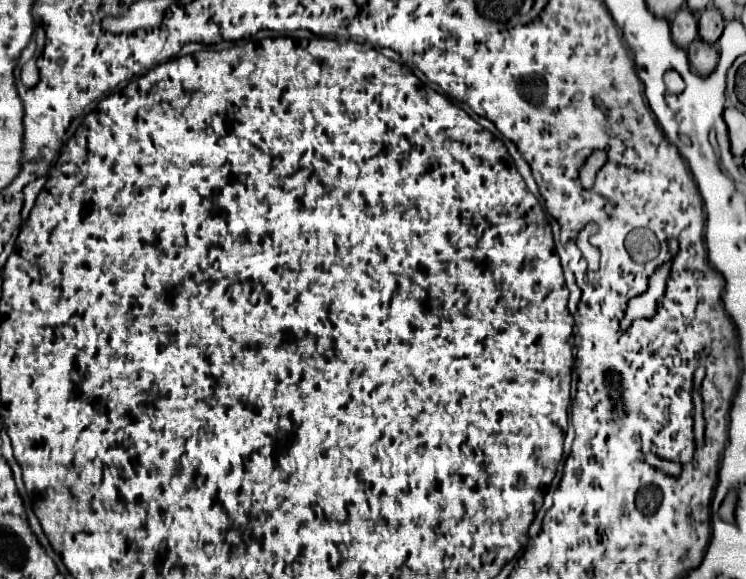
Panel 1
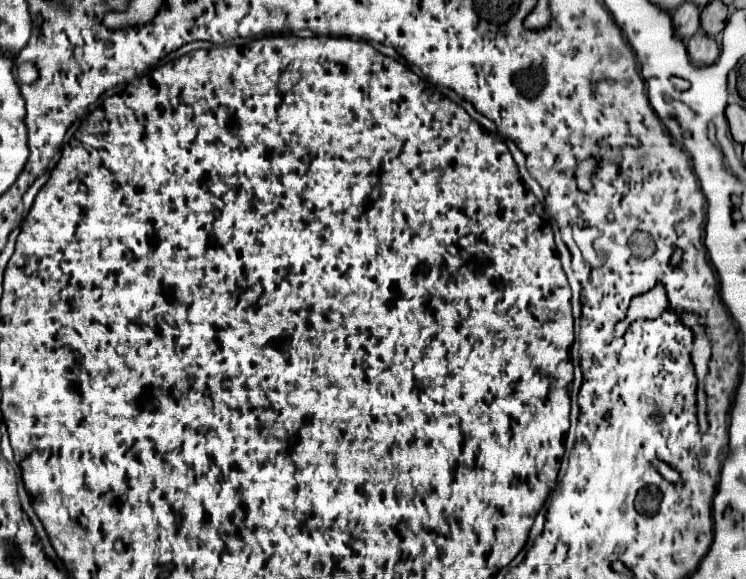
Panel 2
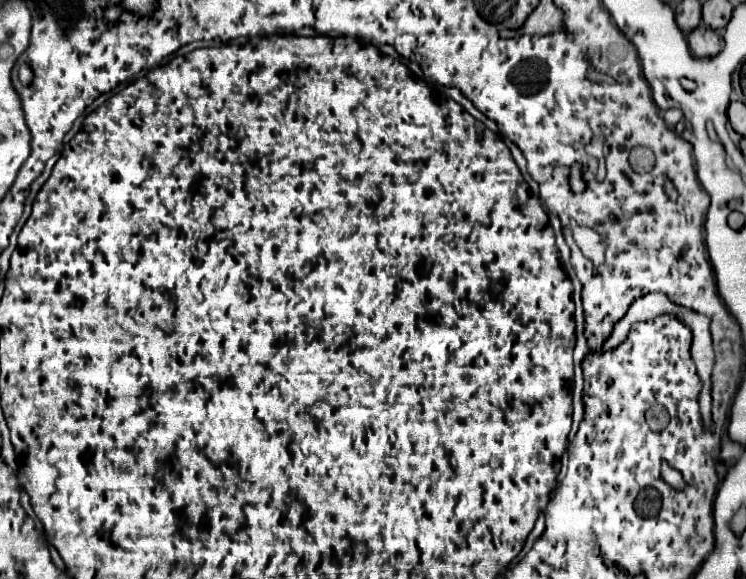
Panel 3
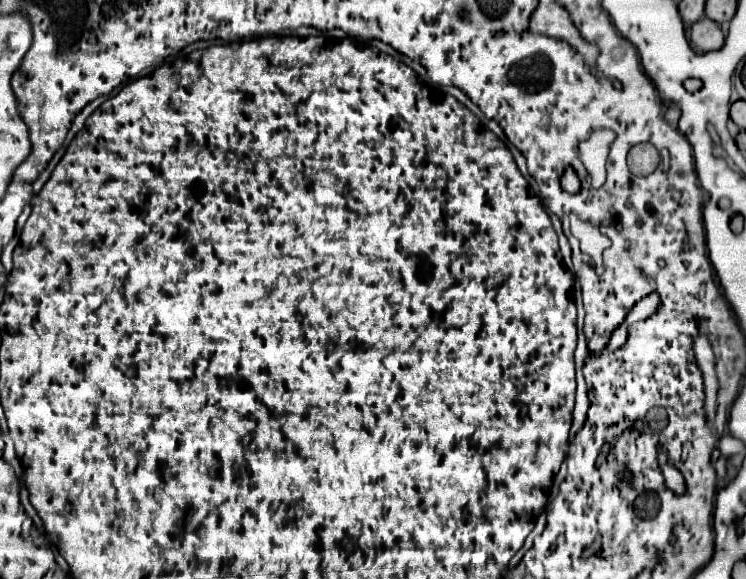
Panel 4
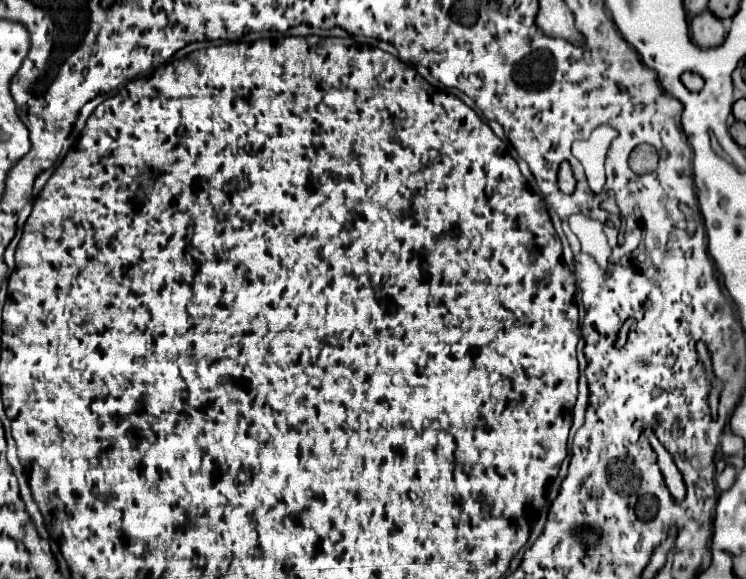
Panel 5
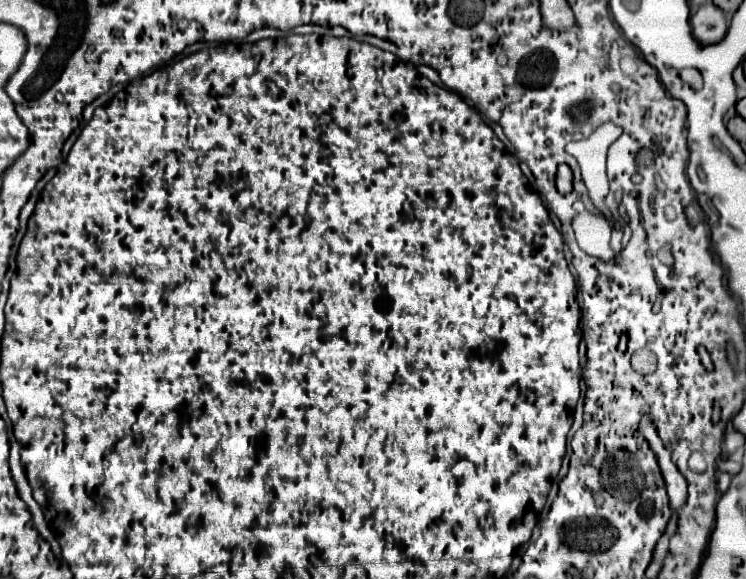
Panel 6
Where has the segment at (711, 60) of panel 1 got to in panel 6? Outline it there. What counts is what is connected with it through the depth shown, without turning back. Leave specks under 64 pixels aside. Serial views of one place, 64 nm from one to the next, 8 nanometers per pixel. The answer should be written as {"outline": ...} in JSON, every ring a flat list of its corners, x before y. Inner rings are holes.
{"outline":[[702,4,692,16,692,32,702,44,720,42,726,34,726,16,714,4]]}

